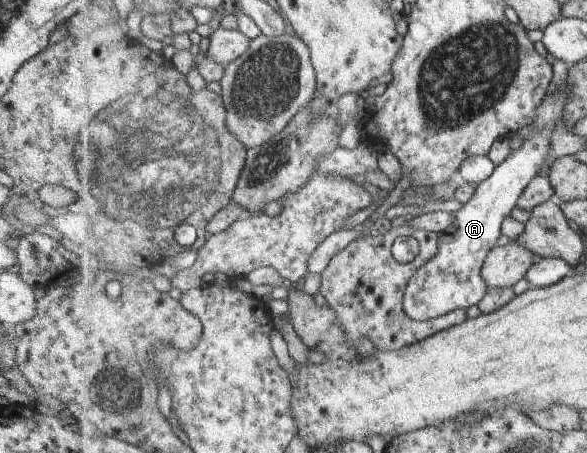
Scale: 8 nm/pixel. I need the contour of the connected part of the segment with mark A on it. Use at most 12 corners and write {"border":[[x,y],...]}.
{"border":[[569,80],[535,133],[499,164],[408,283],[403,307],[431,322],[486,296],[481,270],[540,174]]}

